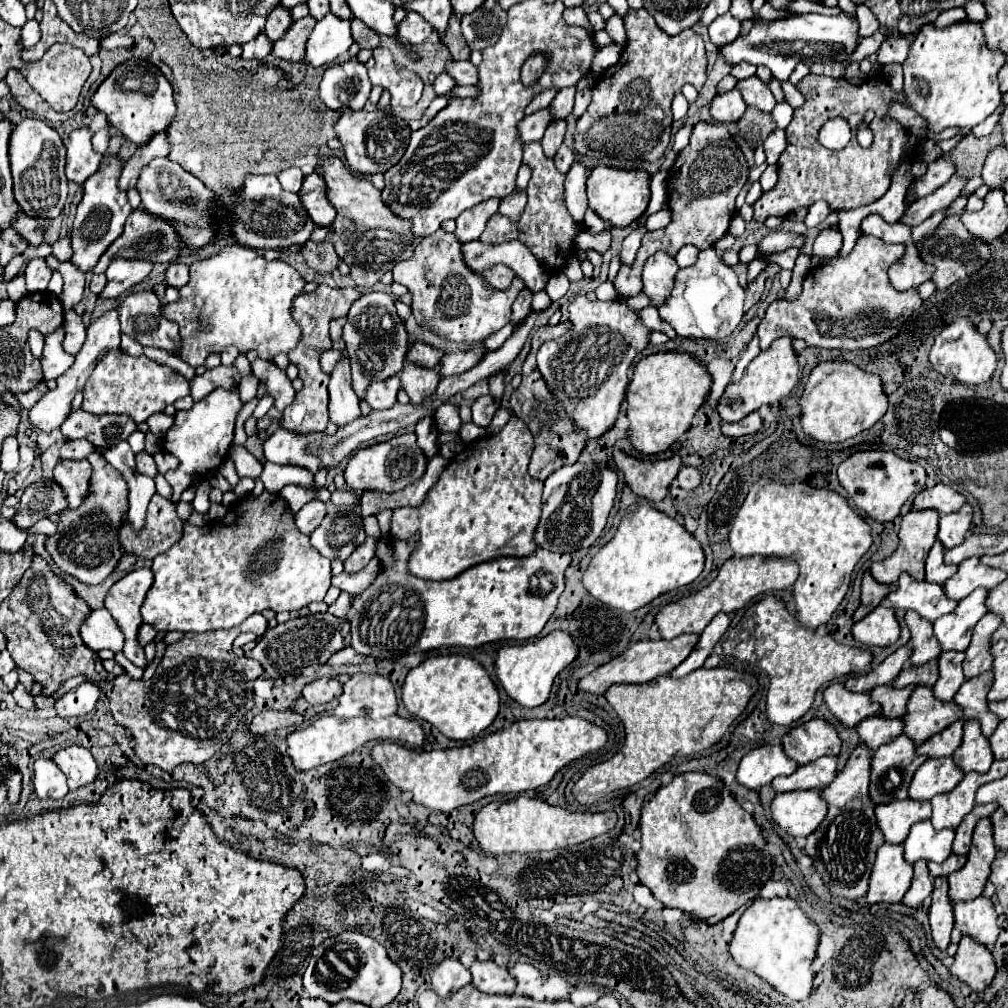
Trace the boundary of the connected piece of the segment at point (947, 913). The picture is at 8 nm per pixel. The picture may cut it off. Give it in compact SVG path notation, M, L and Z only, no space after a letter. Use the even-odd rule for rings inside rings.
M946 877L934 879L934 891L932 891L932 905L928 911L930 917L930 929L932 929L932 941L940 951L946 951L950 943L950 931L952 931L952 903L948 899L948 885Z

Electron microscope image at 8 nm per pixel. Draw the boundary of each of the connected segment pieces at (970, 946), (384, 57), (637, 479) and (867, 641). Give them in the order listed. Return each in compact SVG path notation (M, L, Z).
M962 937L950 973L952 977L966 983L974 993L980 993L992 983L996 965L990 949L986 949L984 945L974 945L970 937Z
M374 49L374 59L376 65L368 71L372 85L380 85L392 93L392 107L412 107L418 103L422 95L422 79L414 73L410 73L406 67L398 67L392 61L392 53L388 49Z
M614 449L614 465L618 473L624 477L624 483L632 489L632 493L658 503L664 499L668 485L678 475L682 461L680 455L674 455L666 461L648 463L648 461L638 461L622 453L620 449Z
M878 605L878 609L868 613L852 627L854 641L868 647L888 647L898 639L898 635L900 627L894 617L894 611L884 605Z

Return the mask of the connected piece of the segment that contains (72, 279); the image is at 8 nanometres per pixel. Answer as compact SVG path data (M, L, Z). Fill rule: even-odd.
M70 261L66 265L60 265L58 267L62 277L64 277L64 289L66 289L66 309L72 309L80 299L82 299L82 293L84 293L84 273L78 273L78 269L74 269L70 265Z

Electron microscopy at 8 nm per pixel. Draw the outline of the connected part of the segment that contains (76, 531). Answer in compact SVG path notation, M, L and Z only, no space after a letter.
M98 451L90 453L88 461L92 465L90 497L86 497L78 509L60 513L58 533L46 539L46 547L62 571L74 575L82 583L98 585L114 571L116 561L122 555L118 545L118 523L122 523L122 517L128 511L128 489L124 477L102 461Z

